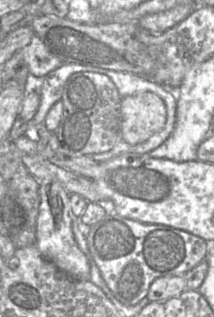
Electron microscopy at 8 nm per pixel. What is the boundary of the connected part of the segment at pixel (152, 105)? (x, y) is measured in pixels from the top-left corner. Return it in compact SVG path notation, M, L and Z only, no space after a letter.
M141 92L121 99L121 139L130 145L145 142L166 122L163 100L152 92Z

